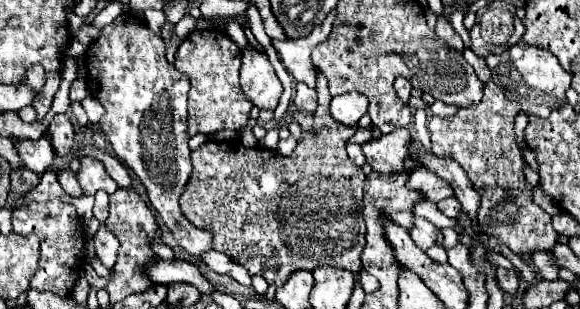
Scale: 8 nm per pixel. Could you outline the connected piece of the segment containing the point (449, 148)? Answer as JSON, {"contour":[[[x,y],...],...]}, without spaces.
{"contour":[[[490,80],[484,86],[484,96],[480,102],[470,104],[468,108],[460,108],[452,118],[438,118],[432,116],[428,122],[430,138],[432,138],[432,152],[440,158],[456,160],[468,174],[474,190],[480,194],[480,208],[478,208],[478,226],[484,236],[498,238],[506,244],[514,254],[534,254],[538,250],[552,248],[556,244],[556,230],[550,224],[550,214],[546,214],[540,206],[534,204],[530,196],[530,184],[522,172],[522,156],[514,136],[514,118],[520,112],[516,102],[506,100],[504,92]]]}

